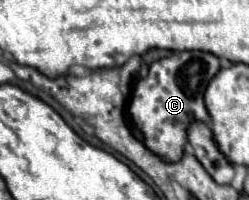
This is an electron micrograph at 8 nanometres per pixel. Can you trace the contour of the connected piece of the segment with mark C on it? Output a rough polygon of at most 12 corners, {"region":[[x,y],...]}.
{"region":[[180,51],[150,65],[128,111],[144,145],[178,161],[220,59]]}

